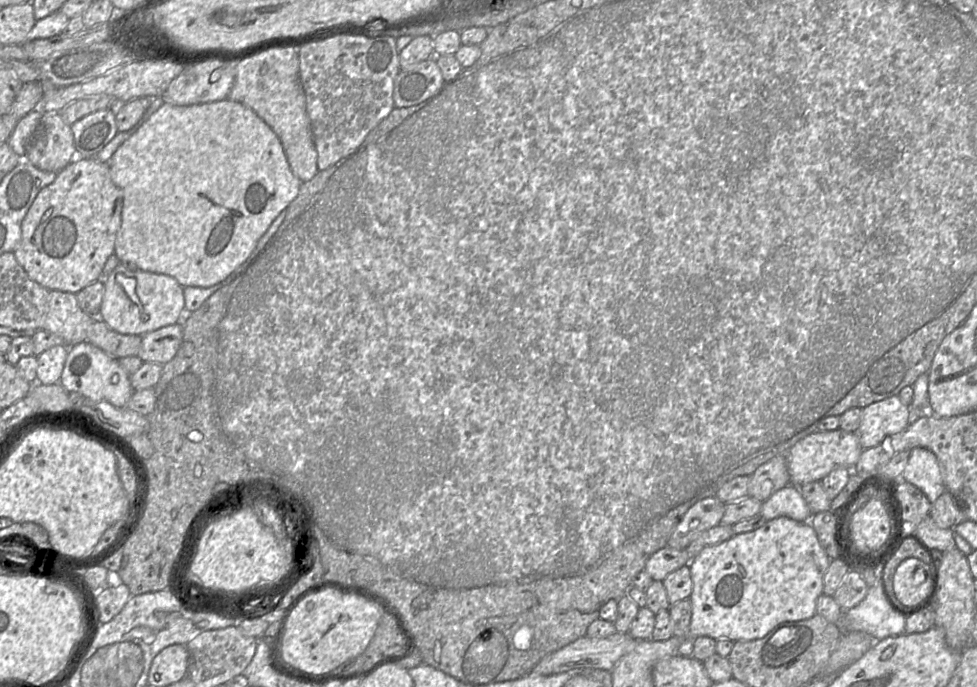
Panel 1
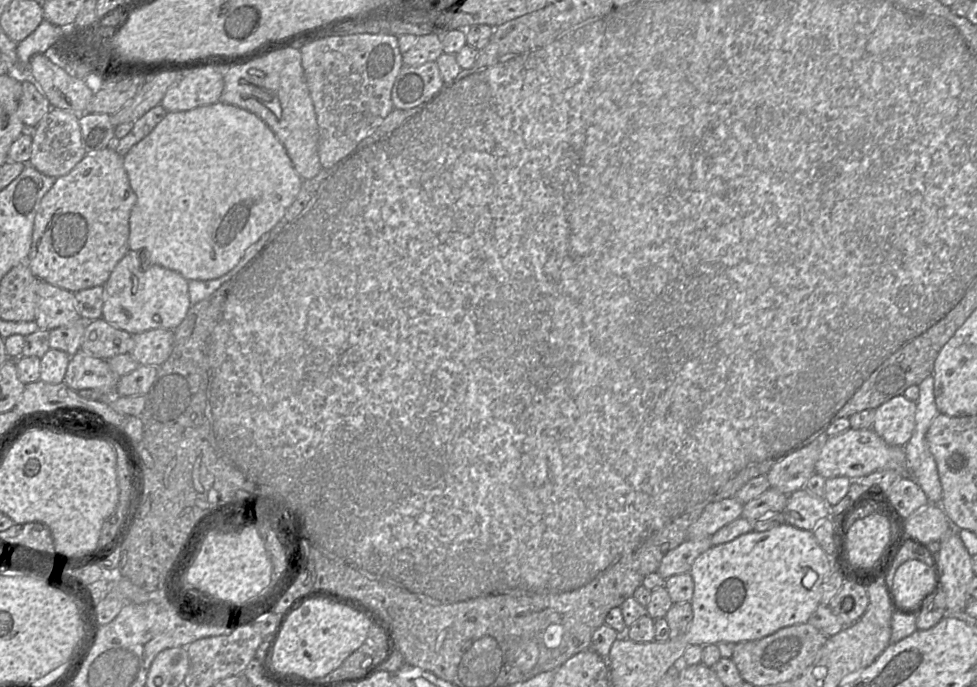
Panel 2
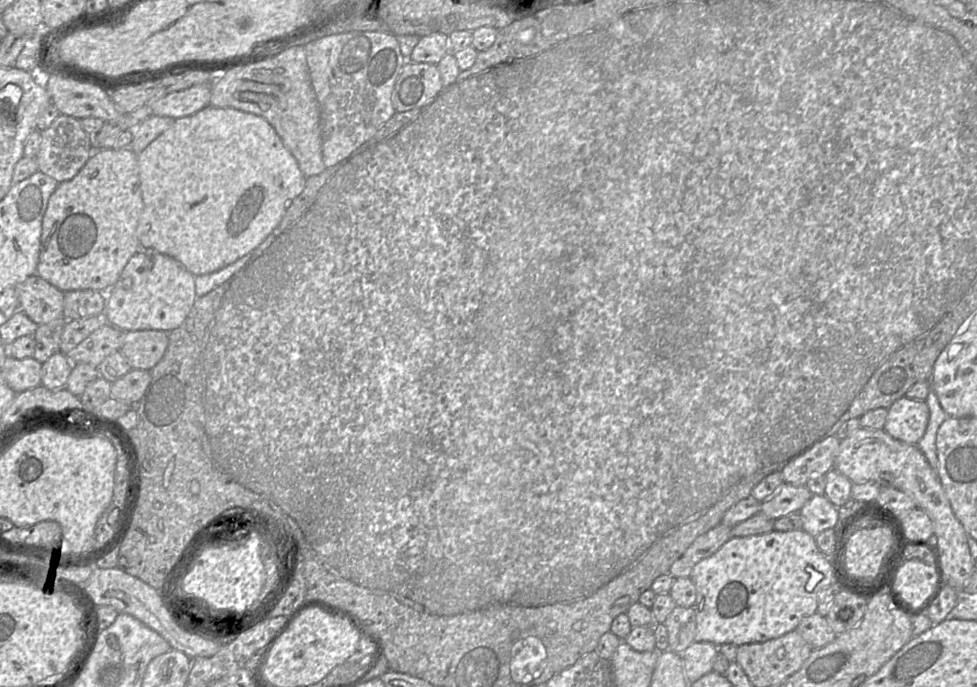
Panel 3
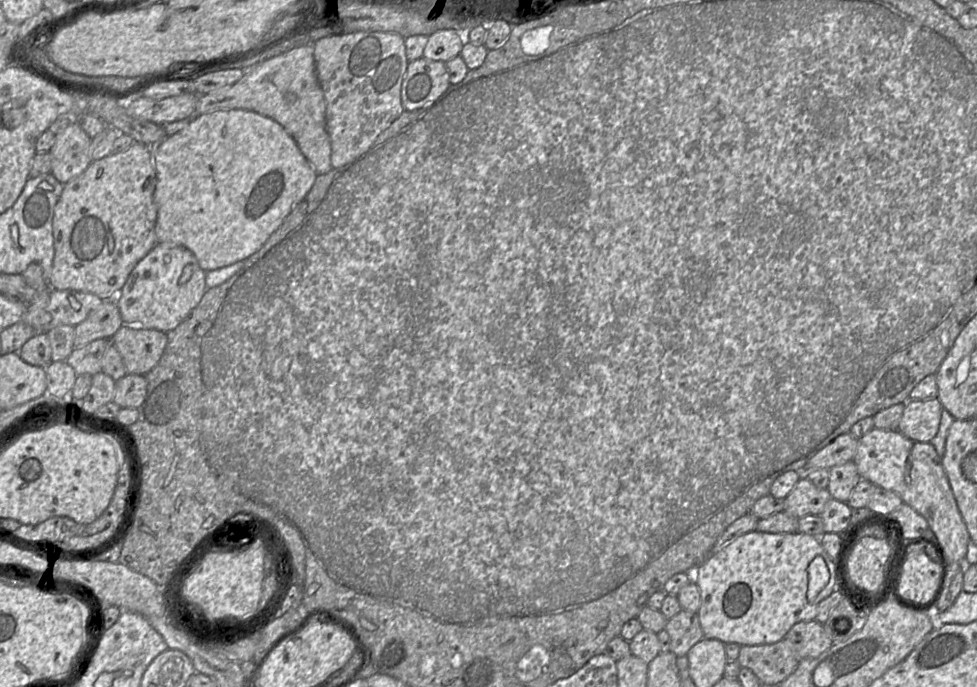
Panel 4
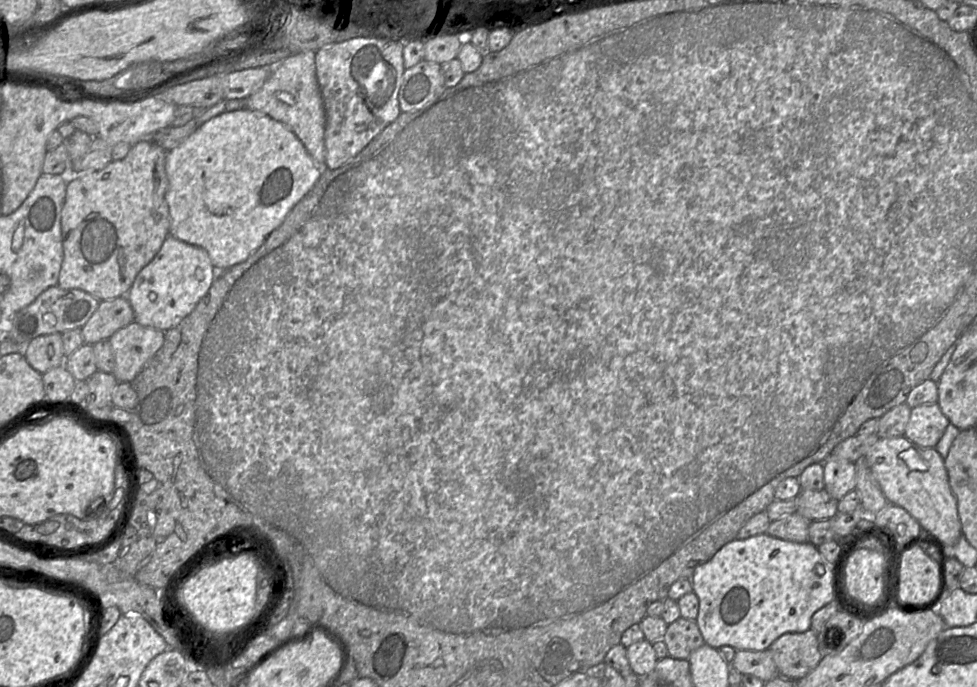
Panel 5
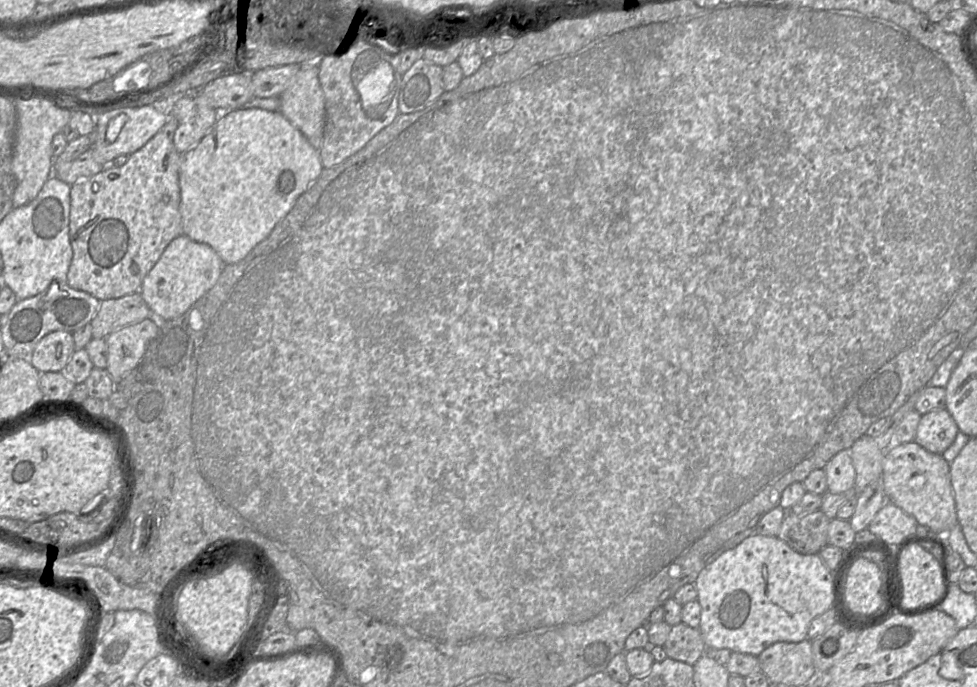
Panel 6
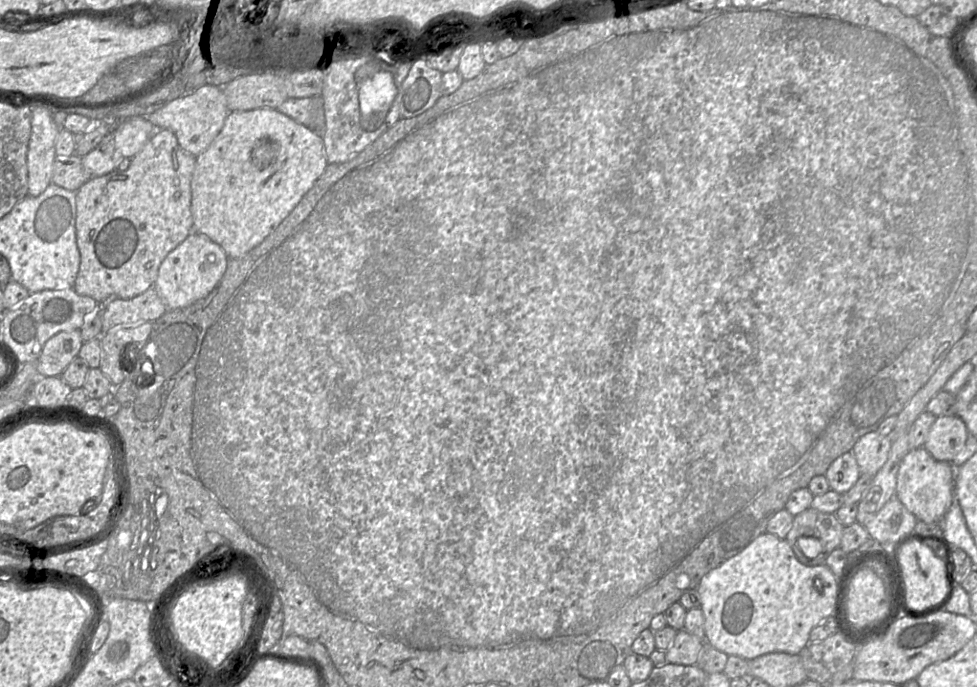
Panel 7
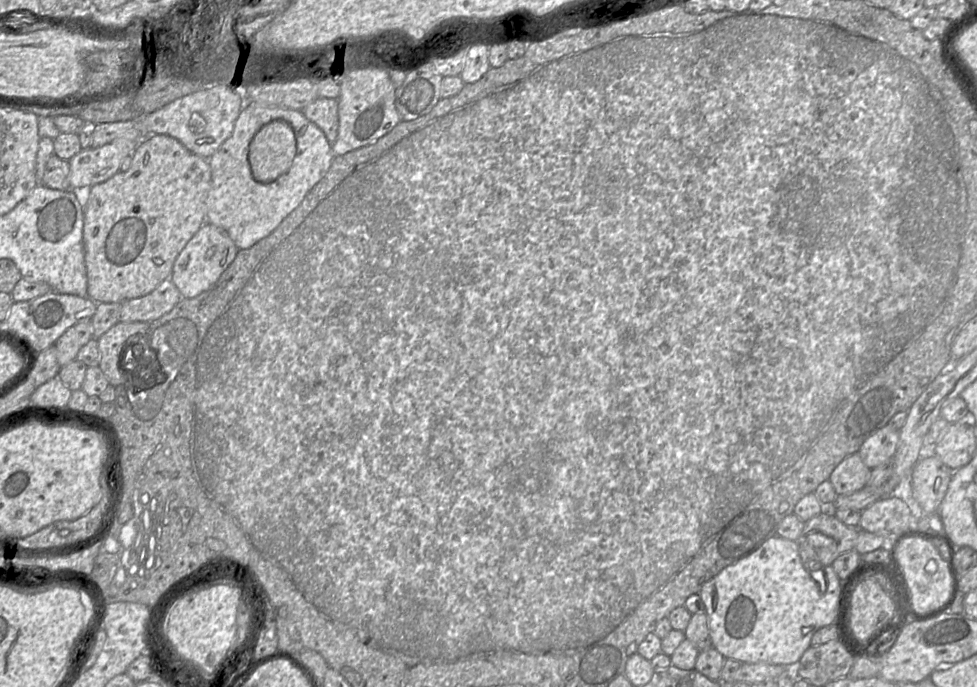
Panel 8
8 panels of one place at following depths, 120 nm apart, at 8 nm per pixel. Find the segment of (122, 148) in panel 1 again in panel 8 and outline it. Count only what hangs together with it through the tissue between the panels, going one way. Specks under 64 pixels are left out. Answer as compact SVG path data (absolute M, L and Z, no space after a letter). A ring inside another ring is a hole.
M246 104L235 121L232 135L226 139L217 151L208 159L211 168L211 188L206 199L206 222L223 229L239 250L248 249L272 233L277 226L303 201L307 193L327 173L335 154L332 144L324 132L302 112L281 107ZM274 120L286 121L296 136L297 152L287 172L270 183L261 183L254 179L249 164L249 146L256 133Z

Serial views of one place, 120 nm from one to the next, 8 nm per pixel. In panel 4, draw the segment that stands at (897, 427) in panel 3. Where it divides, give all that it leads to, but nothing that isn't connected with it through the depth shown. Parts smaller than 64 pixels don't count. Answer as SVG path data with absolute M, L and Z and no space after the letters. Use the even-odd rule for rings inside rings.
M938 398L909 399L897 430L911 440L930 442L938 432L942 410Z

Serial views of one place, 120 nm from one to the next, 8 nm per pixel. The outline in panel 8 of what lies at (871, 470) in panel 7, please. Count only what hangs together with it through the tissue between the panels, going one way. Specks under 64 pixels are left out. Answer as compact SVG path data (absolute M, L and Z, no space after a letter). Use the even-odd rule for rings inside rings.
M885 426L863 442L858 454L863 463L872 470L892 460L898 441L899 430Z

